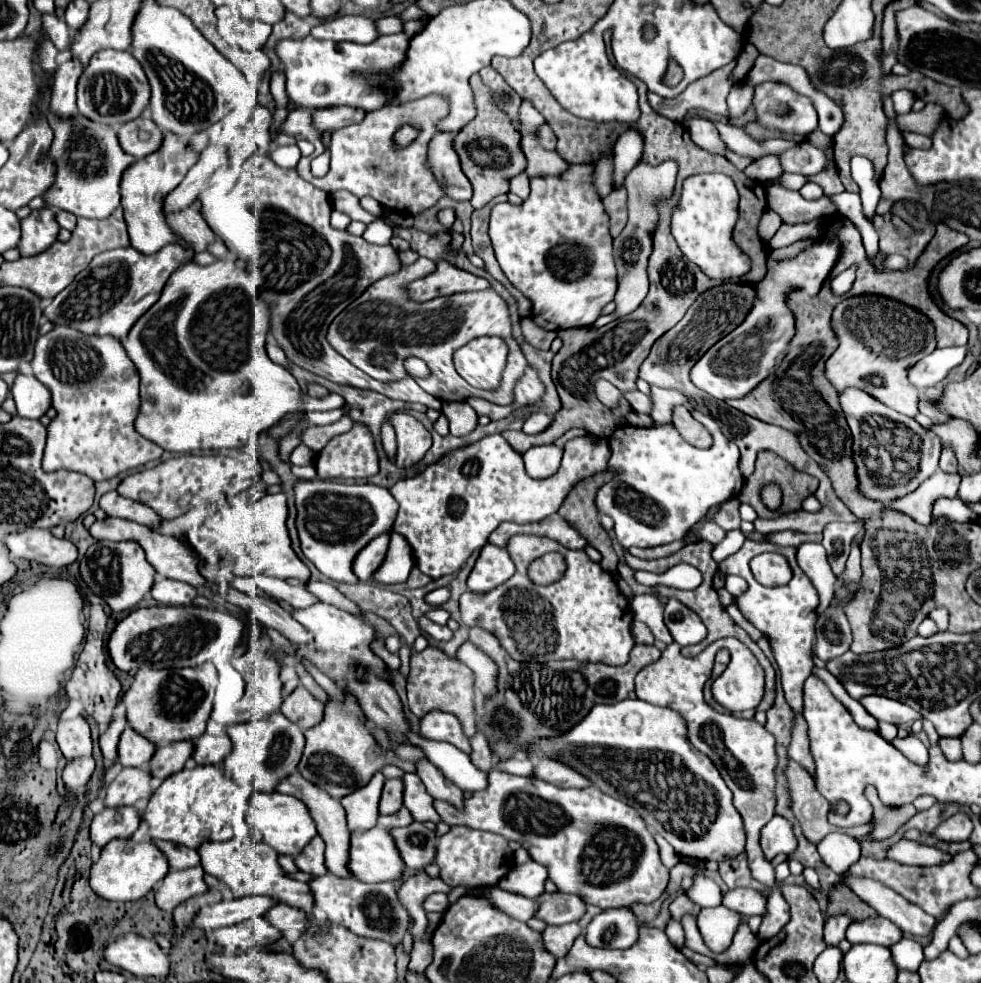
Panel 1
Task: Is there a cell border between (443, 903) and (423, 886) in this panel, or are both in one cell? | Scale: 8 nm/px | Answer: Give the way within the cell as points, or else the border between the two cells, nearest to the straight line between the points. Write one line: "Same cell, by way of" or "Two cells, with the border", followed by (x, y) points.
Two cells, with the border (426, 912), (424, 904), (425, 901), (428, 898), (430, 898), (430, 896), (433, 896), (437, 893), (447, 894)

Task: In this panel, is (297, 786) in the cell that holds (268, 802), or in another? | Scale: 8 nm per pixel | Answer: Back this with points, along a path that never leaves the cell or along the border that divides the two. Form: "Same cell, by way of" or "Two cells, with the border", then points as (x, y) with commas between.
Two cells, with the border (276, 790), (279, 793), (297, 797), (307, 806), (310, 816), (316, 823), (317, 835)

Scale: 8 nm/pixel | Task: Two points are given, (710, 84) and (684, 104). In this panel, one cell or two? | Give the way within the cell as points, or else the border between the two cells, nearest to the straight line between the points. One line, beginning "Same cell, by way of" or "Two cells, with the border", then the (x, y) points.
Same cell, by way of (697, 90)

